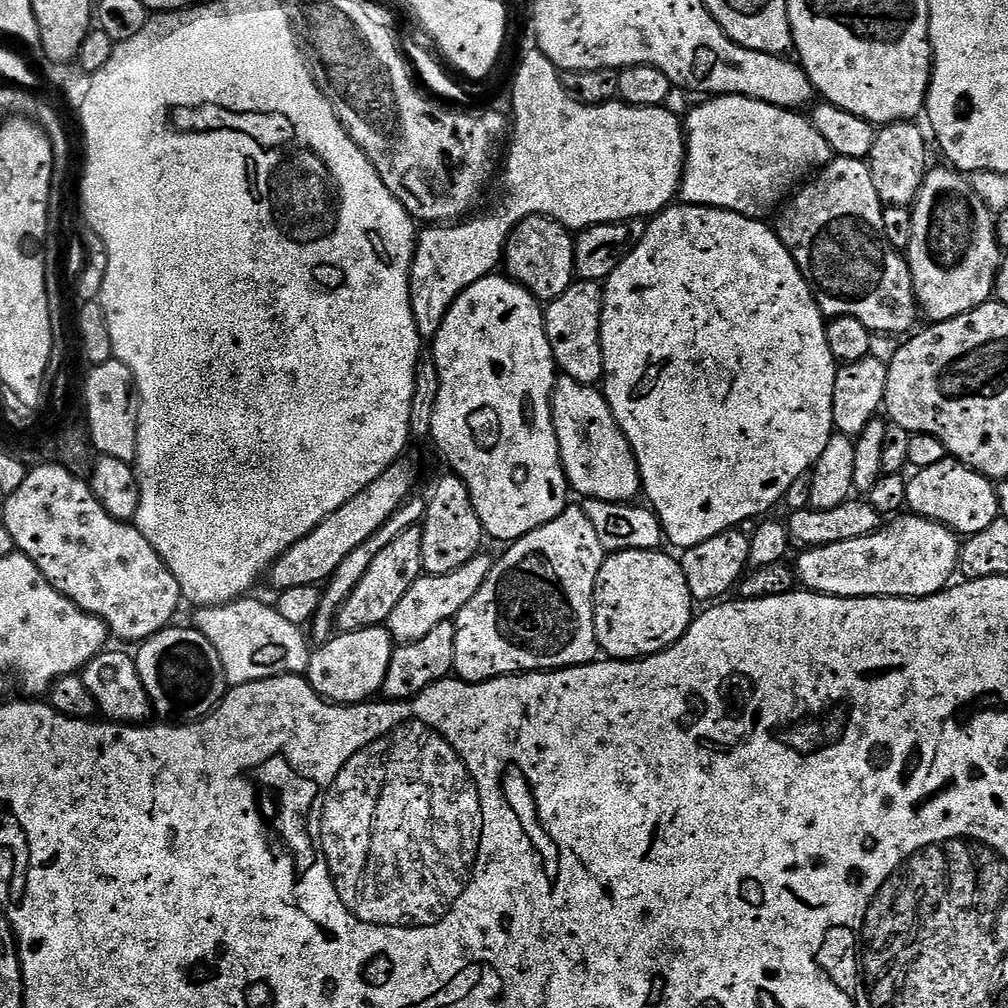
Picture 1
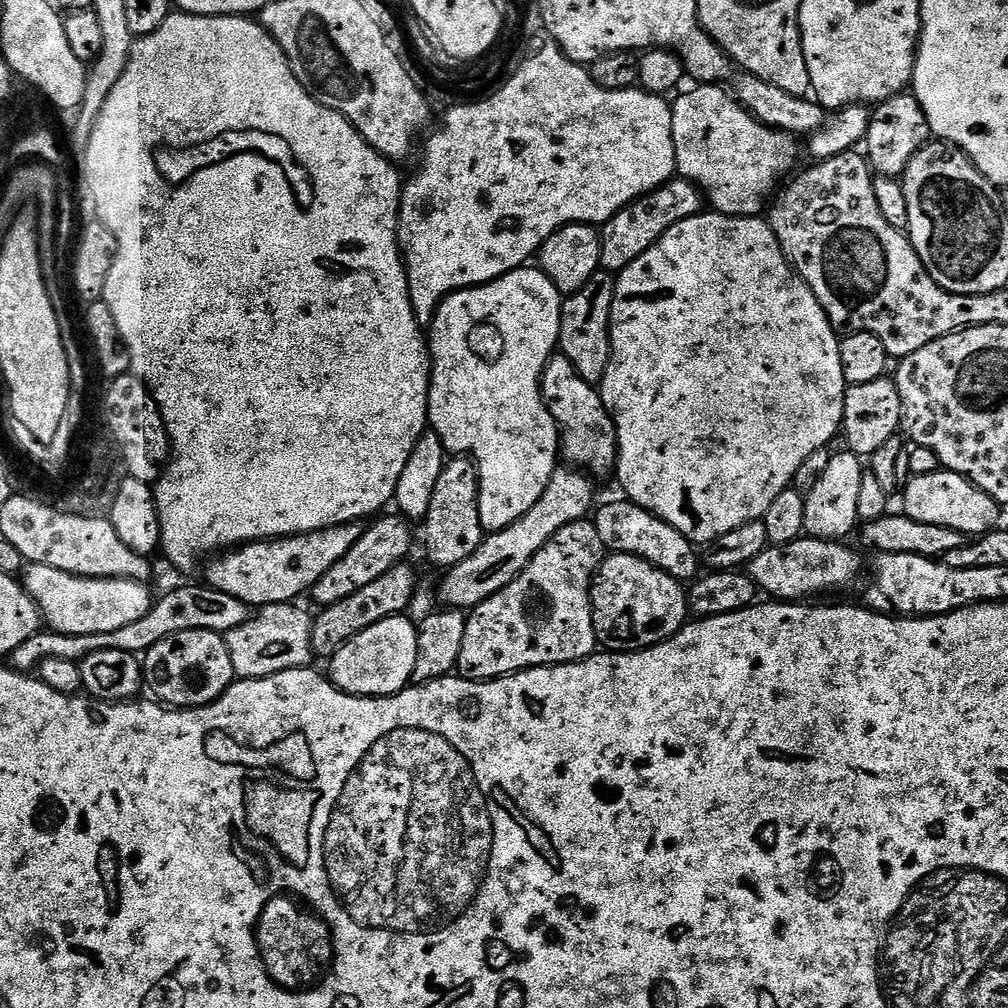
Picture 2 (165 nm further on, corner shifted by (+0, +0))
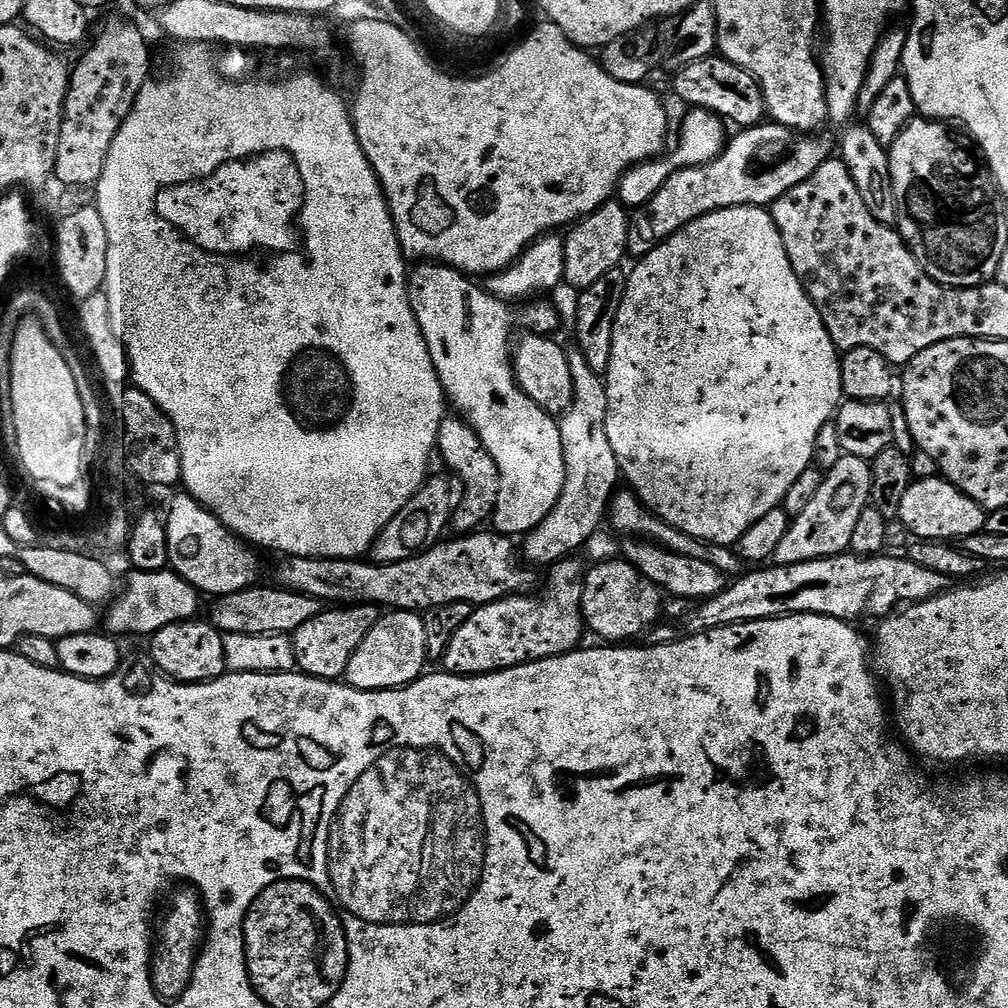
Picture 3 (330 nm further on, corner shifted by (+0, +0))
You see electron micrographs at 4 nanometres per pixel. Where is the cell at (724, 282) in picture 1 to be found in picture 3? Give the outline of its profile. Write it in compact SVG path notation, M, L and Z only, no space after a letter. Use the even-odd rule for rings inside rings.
M767 207L727 208L726 210L718 210L717 212L706 214L694 222L690 222L683 230L672 235L670 239L663 240L650 254L639 257L637 264L640 265L633 272L629 271L627 273L626 283L622 288L624 297L620 303L620 309L616 312L616 320L612 324L612 349L610 350L610 362L608 363L606 379L604 380L604 389L608 399L604 429L606 430L606 438L610 438L610 450L614 450L614 458L620 467L621 477L625 481L628 479L627 487L636 493L636 497L643 502L648 511L653 512L661 520L665 520L670 526L674 526L678 530L682 530L699 540L725 546L735 545L736 539L747 528L754 526L754 522L758 522L758 518L762 518L770 510L781 507L784 503L784 495L790 490L790 486L794 486L797 477L805 470L813 467L812 451L816 448L816 439L819 438L820 431L827 424L829 427L830 421L835 417L836 409L840 407L842 397L844 396L842 370L840 369L841 353L838 351L836 343L830 338L830 334L822 322L822 314L818 314L814 302L808 296L808 291L804 289L804 283L798 278L798 274L786 254L786 246L782 242L782 234L778 230L776 223L772 221L771 211Z

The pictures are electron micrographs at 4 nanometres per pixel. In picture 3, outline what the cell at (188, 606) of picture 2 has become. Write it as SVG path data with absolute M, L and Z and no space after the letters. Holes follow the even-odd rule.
M253 586L219 597L212 608L210 623L219 628L224 634L254 634L265 636L266 634L282 634L287 636L298 630L302 622L310 622L322 611L321 601L313 596L303 596L300 592L290 592L286 588L271 586L272 588L260 588Z

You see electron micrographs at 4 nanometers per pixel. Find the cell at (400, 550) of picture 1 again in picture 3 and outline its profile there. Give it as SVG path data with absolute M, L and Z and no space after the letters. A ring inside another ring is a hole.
M363 602L351 606L325 607L314 618L310 618L310 622L302 622L302 626L291 633L296 668L304 675L316 676L319 680L339 681L344 676L354 650L358 650L366 634L370 634L372 627L380 621L381 615L381 609L377 605Z

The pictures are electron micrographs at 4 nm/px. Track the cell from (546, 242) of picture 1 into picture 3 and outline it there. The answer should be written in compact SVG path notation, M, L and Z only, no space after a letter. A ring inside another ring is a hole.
M619 202L604 204L597 212L583 217L571 229L573 232L568 237L563 237L562 240L564 249L563 283L576 288L575 290L590 290L594 286L594 282L598 282L610 270L621 267L620 259L625 259L628 250L629 219L629 209Z

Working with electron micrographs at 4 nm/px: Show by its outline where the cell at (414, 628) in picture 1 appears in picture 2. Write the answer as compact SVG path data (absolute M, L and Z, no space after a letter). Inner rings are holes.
M557 467L542 498L538 498L538 502L534 502L534 506L530 506L530 510L526 510L522 518L518 518L501 532L485 535L484 541L480 543L478 550L474 550L474 554L470 554L470 558L462 558L462 562L443 573L440 600L444 604L441 605L452 610L471 610L486 602L486 598L498 594L498 590L505 588L562 526L585 519L593 511L591 482L593 483L583 471L575 467Z

